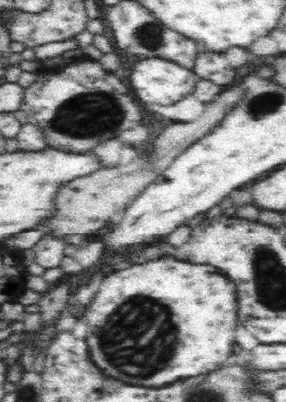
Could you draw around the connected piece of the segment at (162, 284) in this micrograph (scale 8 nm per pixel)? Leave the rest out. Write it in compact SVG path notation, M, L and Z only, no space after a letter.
M174 256L150 260L118 270L103 280L100 292L88 305L88 342L94 362L112 378L134 386L164 386L180 378L208 374L222 368L232 356L238 328L236 284L206 263L186 262Z

